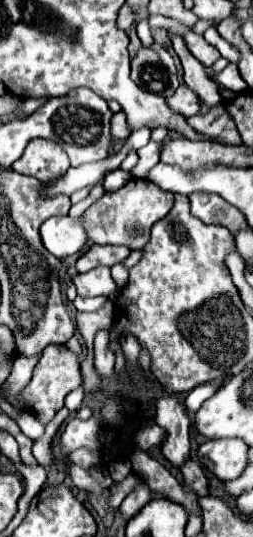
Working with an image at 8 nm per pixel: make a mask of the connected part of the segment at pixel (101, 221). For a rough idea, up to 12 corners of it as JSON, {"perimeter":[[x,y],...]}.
{"perimeter":[[130,179],[84,213],[98,245],[144,249],[174,195]]}

